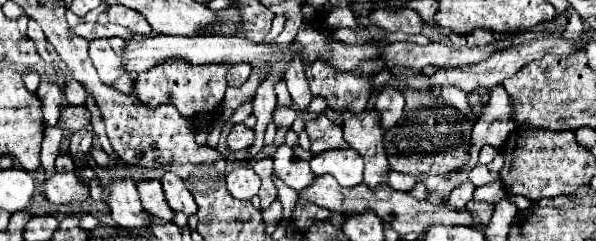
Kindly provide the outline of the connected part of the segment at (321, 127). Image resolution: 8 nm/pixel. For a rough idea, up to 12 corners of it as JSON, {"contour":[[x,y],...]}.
{"contour":[[325,116],[305,124],[311,154],[347,148],[339,126]]}

